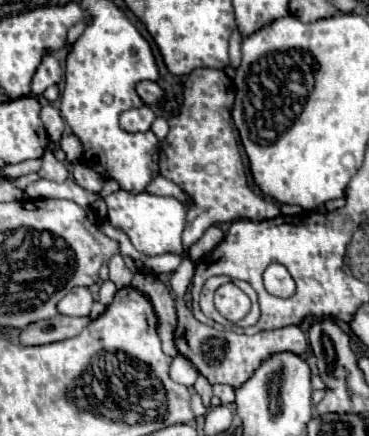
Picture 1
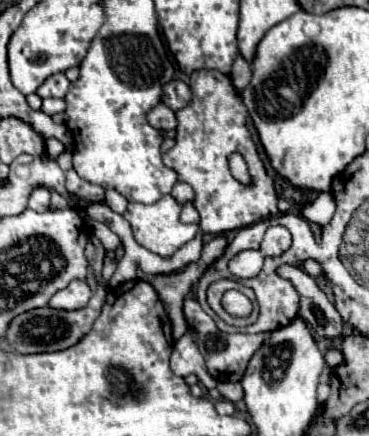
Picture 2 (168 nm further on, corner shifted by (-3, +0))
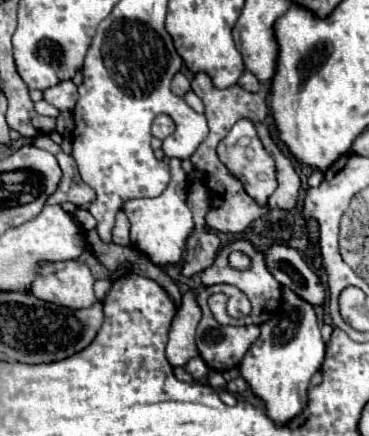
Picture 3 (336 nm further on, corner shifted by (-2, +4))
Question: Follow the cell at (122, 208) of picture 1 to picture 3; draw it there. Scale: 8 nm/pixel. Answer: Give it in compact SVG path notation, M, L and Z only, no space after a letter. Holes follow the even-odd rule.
M171 158L169 166L171 166L171 182L161 196L127 200L123 204L123 212L127 214L127 218L131 222L131 244L133 244L133 248L137 252L145 254L147 258L151 258L151 262L155 262L157 266L175 264L181 260L183 250L185 250L185 242L187 242L187 238L195 226L195 222L191 218L191 210L185 204L189 182L187 182L187 174L181 168L181 160Z

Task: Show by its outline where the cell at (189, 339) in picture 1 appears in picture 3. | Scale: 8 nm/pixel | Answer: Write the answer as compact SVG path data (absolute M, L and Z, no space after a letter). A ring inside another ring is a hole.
M211 290L197 294L197 304L203 310L203 318L197 328L197 348L211 370L227 372L239 366L249 346L259 338L259 326L217 326L217 320L207 306L209 294Z

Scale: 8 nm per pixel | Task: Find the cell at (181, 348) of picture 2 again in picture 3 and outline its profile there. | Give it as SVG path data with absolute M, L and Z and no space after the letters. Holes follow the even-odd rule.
M193 292L183 294L183 304L177 310L171 332L169 332L169 342L167 342L167 360L173 368L185 366L191 358L197 358L197 346L195 346L195 330L201 320L201 310L195 302Z

